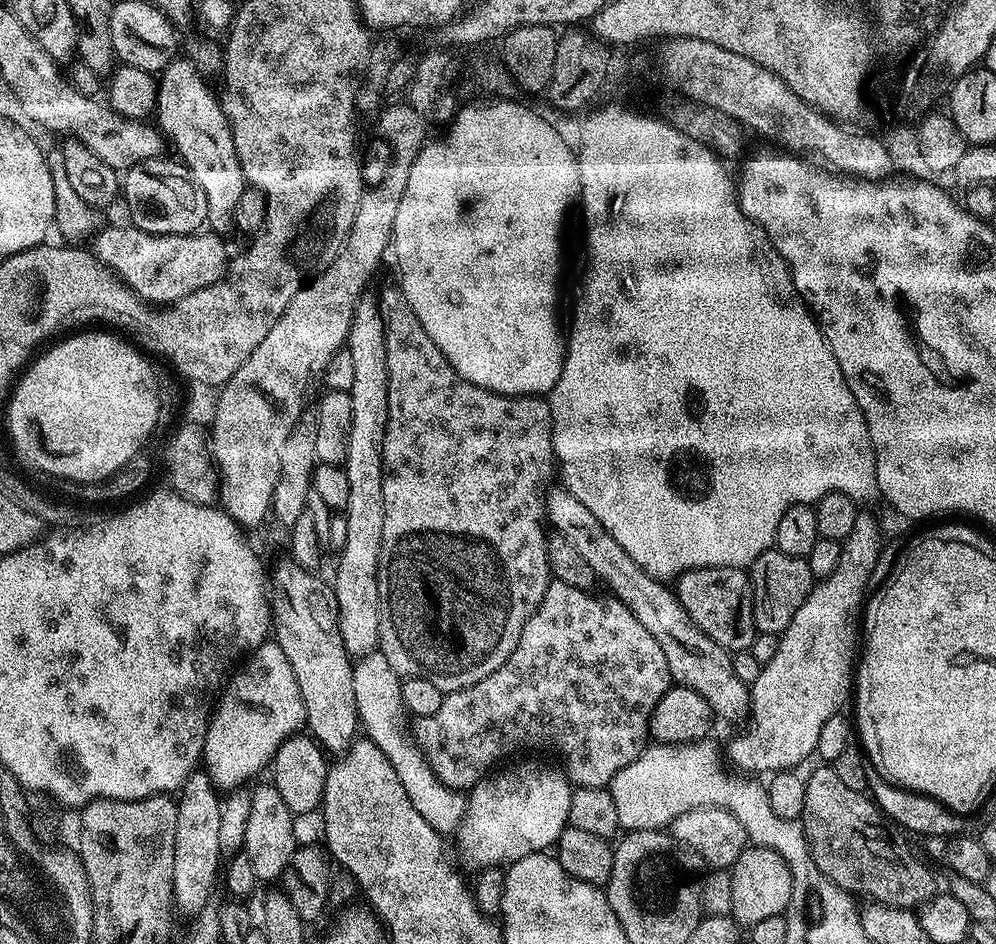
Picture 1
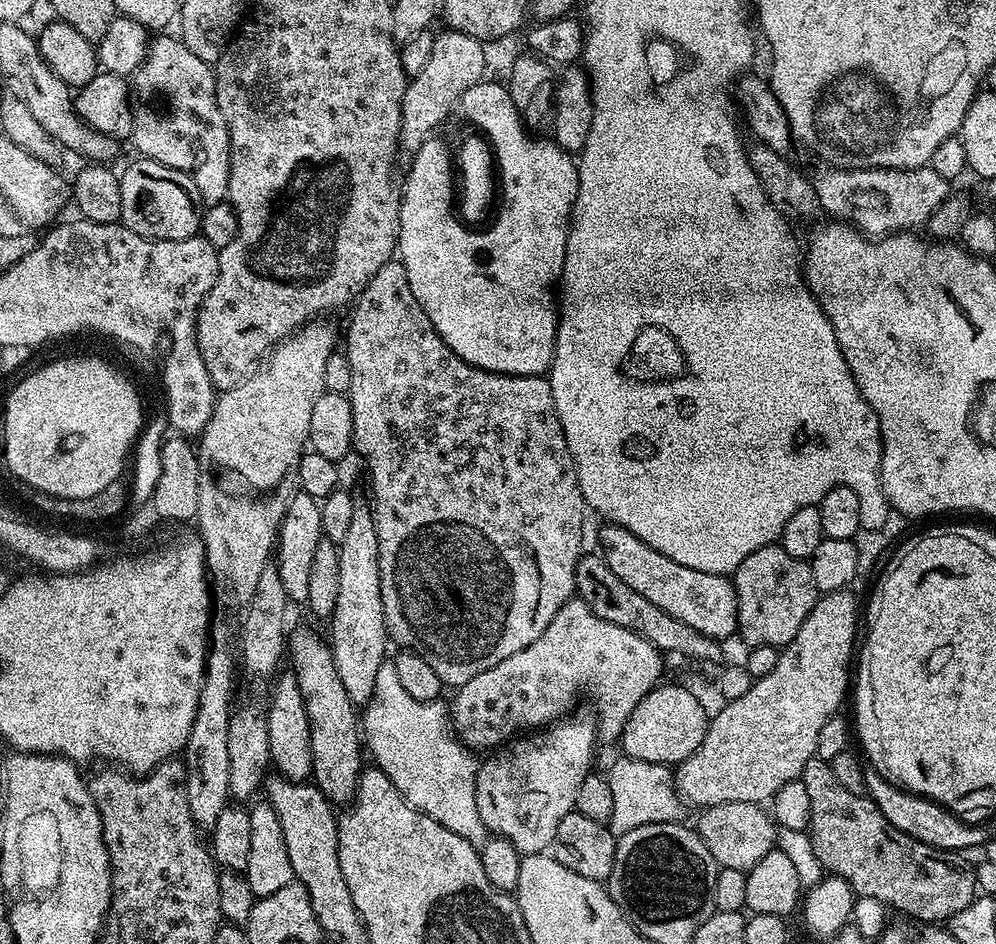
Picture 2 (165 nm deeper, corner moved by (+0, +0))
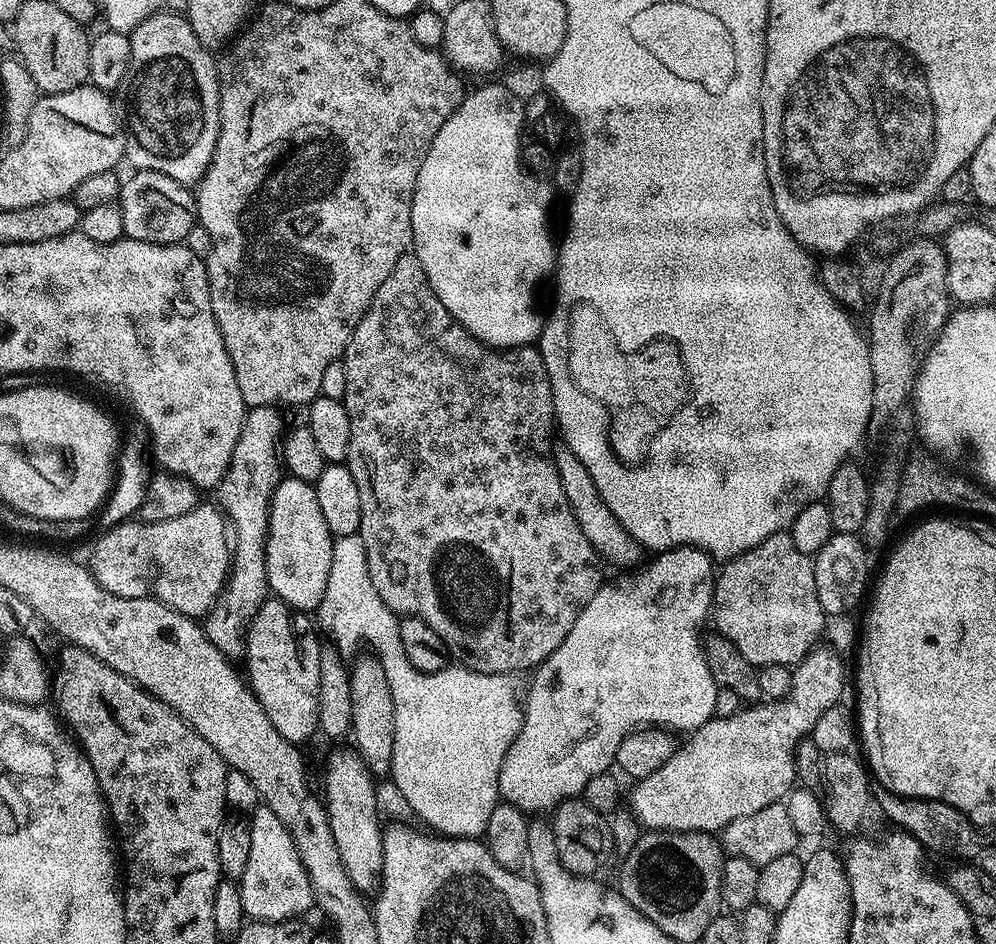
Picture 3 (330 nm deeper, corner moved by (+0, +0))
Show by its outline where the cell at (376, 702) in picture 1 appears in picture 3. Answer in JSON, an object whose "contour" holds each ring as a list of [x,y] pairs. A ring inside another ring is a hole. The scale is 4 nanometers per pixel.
{"contour":[[[359,534],[355,536],[337,536],[332,542],[332,561],[330,562],[330,582],[326,582],[326,594],[319,606],[319,611],[340,612],[340,624],[352,636],[365,640],[368,644],[384,644],[378,651],[380,665],[386,670],[386,678],[390,682],[390,694],[394,698],[394,748],[392,750],[392,770],[390,780],[396,783],[400,796],[425,820],[427,827],[433,833],[444,838],[480,838],[483,837],[486,826],[490,822],[490,814],[495,810],[498,801],[501,799],[500,787],[498,786],[498,774],[502,768],[502,758],[506,756],[506,750],[514,742],[514,738],[520,732],[520,721],[522,719],[521,705],[516,705],[516,696],[508,685],[509,677],[501,674],[498,676],[487,676],[485,672],[471,672],[463,666],[449,666],[440,672],[426,674],[414,670],[406,658],[406,650],[400,645],[400,620],[395,612],[388,609],[382,602],[378,590],[374,590],[374,582],[370,578],[370,570],[366,562],[366,546]]]}

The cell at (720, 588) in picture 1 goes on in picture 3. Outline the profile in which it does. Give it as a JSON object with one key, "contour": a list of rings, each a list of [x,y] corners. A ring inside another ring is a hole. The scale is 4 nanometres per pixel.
{"contour":[[[567,446],[557,447],[554,455],[558,478],[562,478],[562,490],[566,490],[566,498],[574,510],[574,518],[578,518],[578,526],[582,526],[582,534],[586,534],[586,542],[590,542],[590,546],[601,561],[608,563],[609,560],[610,563],[617,564],[620,570],[635,569],[641,563],[640,543],[620,525],[618,518],[614,518],[602,494],[598,494],[598,486],[594,486],[594,478],[590,478],[590,470],[586,470],[586,466],[578,462],[578,458]]]}

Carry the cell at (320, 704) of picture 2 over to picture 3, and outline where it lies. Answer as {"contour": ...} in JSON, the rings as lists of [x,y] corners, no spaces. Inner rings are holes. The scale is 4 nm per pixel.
{"contour":[[[336,748],[329,754],[324,764],[322,799],[330,818],[330,831],[338,846],[338,858],[342,858],[342,866],[346,866],[346,874],[350,874],[350,882],[354,882],[361,894],[368,894],[378,884],[384,845],[380,812],[376,809],[377,781],[360,753],[348,748]]]}

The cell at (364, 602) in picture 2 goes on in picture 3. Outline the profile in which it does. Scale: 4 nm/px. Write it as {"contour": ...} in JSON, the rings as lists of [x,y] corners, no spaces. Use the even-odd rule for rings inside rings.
{"contour":[[[375,655],[360,656],[350,664],[350,710],[352,722],[350,739],[355,751],[360,753],[373,777],[387,777],[392,770],[394,748],[394,698],[390,694],[390,682],[386,670]]]}

